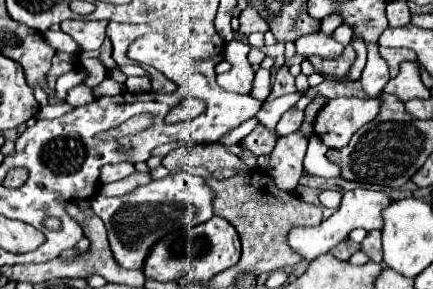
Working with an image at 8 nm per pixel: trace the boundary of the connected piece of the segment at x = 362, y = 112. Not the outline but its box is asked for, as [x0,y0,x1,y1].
[313,97,381,149]

